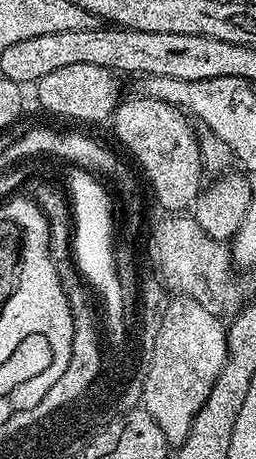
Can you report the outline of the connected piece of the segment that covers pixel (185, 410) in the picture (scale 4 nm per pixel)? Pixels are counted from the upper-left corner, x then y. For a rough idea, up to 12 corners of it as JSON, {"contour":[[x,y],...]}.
{"contour":[[169,301],[143,408],[168,442],[227,366],[220,318]]}

